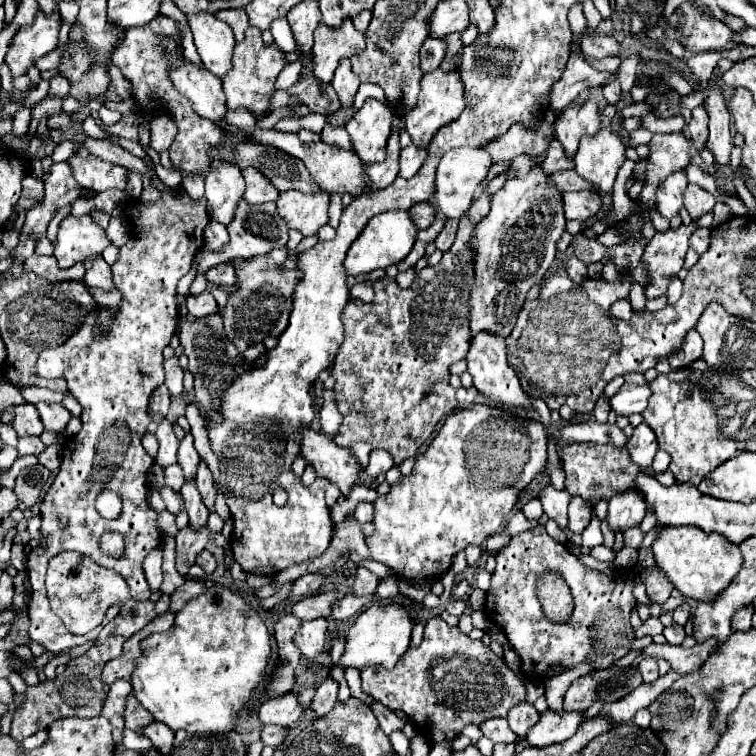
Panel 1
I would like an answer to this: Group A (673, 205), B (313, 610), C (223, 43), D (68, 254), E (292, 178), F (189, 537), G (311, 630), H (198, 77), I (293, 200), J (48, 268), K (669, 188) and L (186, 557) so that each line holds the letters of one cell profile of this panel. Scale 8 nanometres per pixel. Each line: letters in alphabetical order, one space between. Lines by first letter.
A K
B
C
D
E
F L
G
H
I
J

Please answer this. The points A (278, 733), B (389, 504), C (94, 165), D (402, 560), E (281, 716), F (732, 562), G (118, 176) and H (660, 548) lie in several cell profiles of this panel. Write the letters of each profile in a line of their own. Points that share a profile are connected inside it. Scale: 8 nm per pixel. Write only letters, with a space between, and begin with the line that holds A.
A
B D
C G
E
F H

